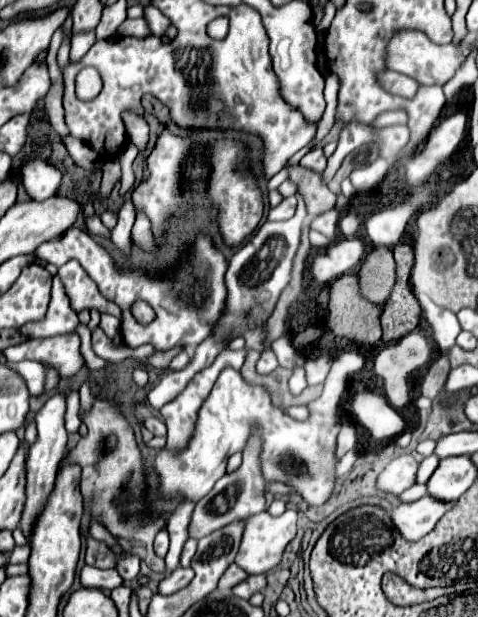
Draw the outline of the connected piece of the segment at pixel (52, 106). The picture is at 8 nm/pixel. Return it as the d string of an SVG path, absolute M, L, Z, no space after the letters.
M59 29L57 35L53 35L46 61L49 67L49 75L51 79L51 87L45 96L45 108L48 120L57 135L67 135L69 130L64 122L64 110L62 107L62 97L64 85L62 73L57 63L57 53L63 41L63 31Z

